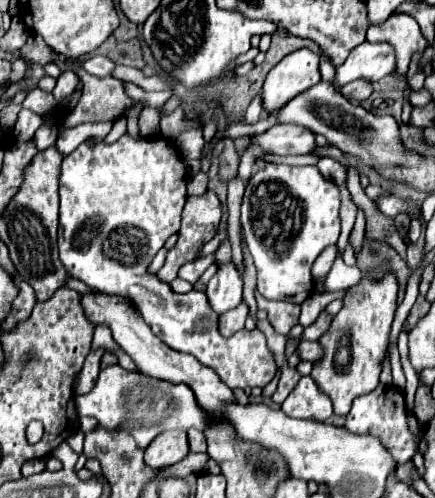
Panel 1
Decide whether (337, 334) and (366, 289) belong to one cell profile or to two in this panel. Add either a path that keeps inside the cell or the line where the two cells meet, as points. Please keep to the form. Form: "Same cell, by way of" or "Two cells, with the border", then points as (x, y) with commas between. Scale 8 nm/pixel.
Same cell, by way of (355, 313)

